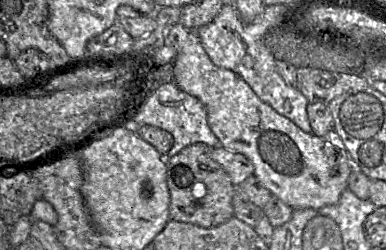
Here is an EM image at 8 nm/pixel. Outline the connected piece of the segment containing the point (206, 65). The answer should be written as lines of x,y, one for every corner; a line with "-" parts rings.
180,23
172,26
167,41
175,47
173,81
187,94
198,98
205,106
208,124
224,148
246,156
253,164
254,175
270,193
294,209
321,208
336,204
347,188
351,167
349,154
318,137
306,133
291,120
277,113
262,102
251,87
235,72
220,68
212,63
197,35
196,29
186,28

